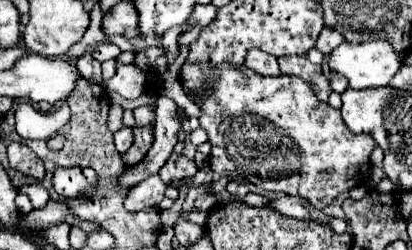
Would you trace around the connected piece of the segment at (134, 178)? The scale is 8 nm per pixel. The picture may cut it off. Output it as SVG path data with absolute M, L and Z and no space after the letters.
M164 95L158 97L156 121L154 121L154 143L152 143L150 151L146 153L146 157L138 165L128 167L130 171L126 171L120 177L120 181L124 185L136 185L160 171L160 167L166 163L166 159L172 153L172 147L178 141L176 133L182 127L182 119L178 117L180 113L182 113L182 109L176 105L174 99L164 97Z

